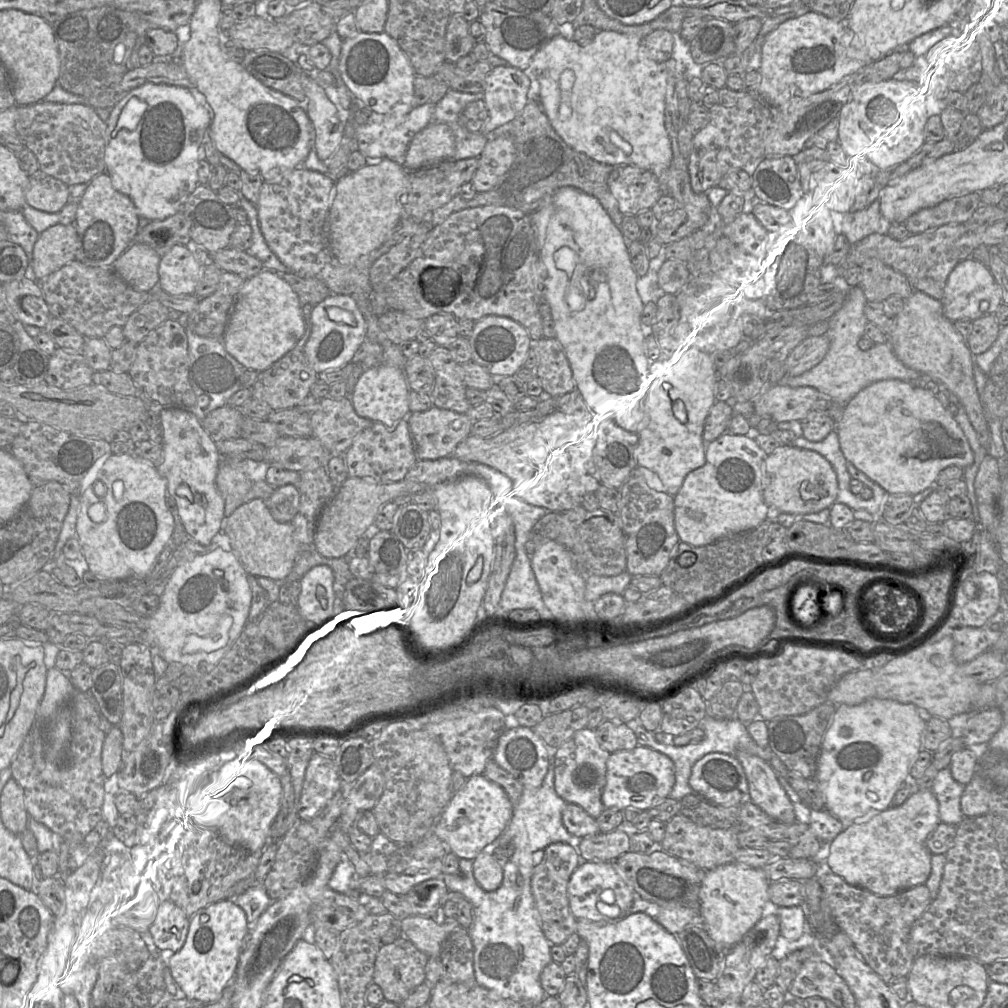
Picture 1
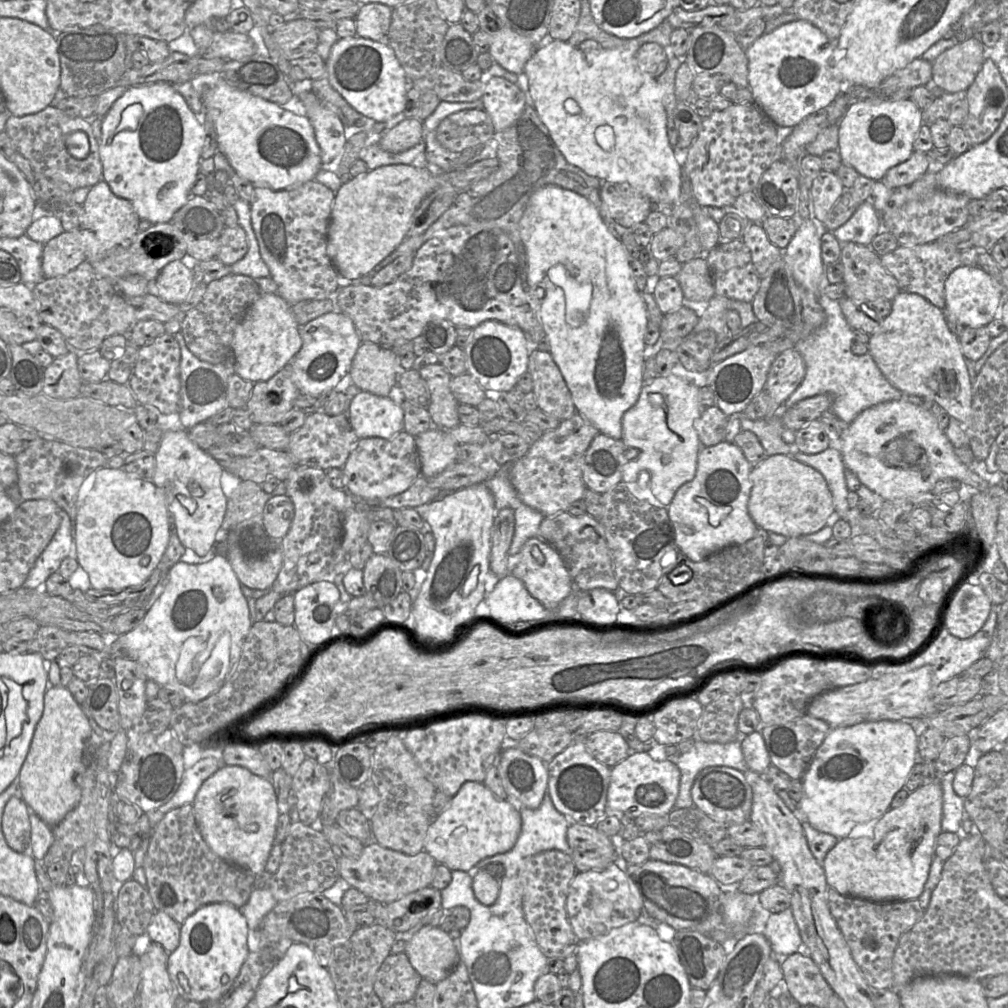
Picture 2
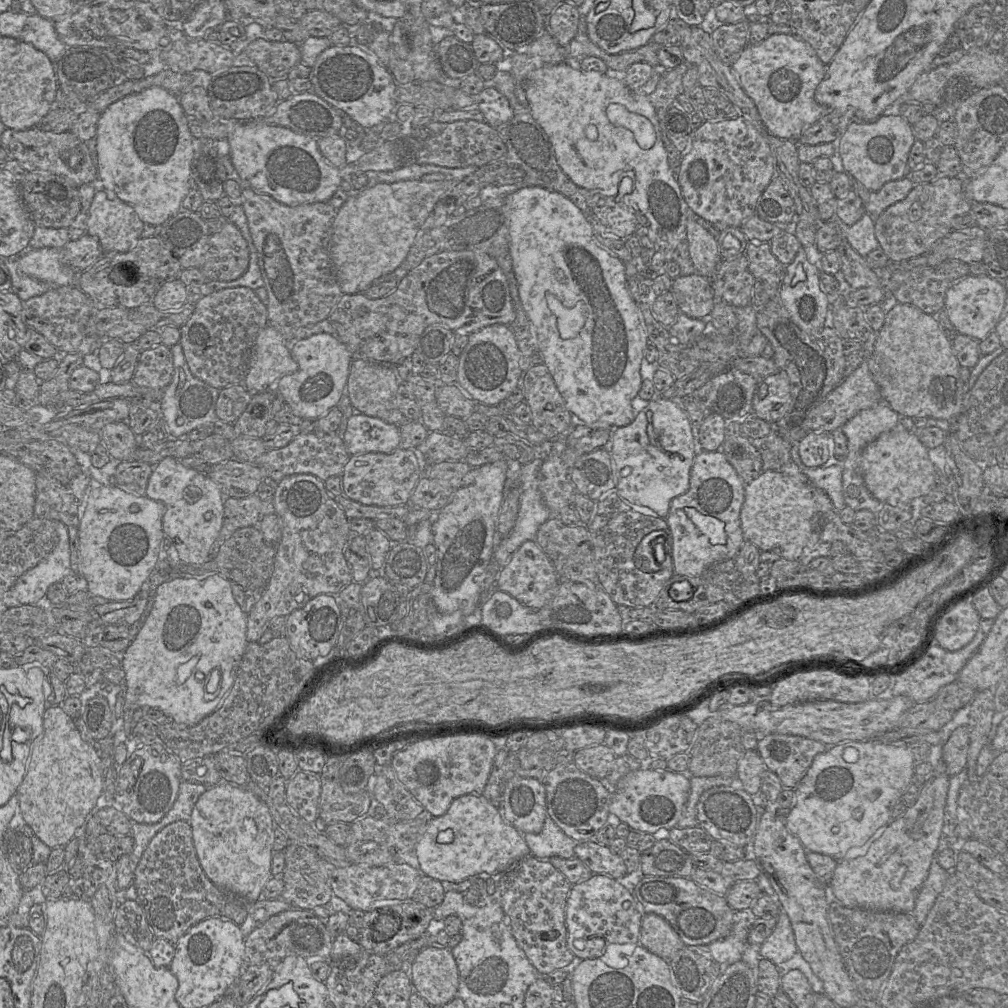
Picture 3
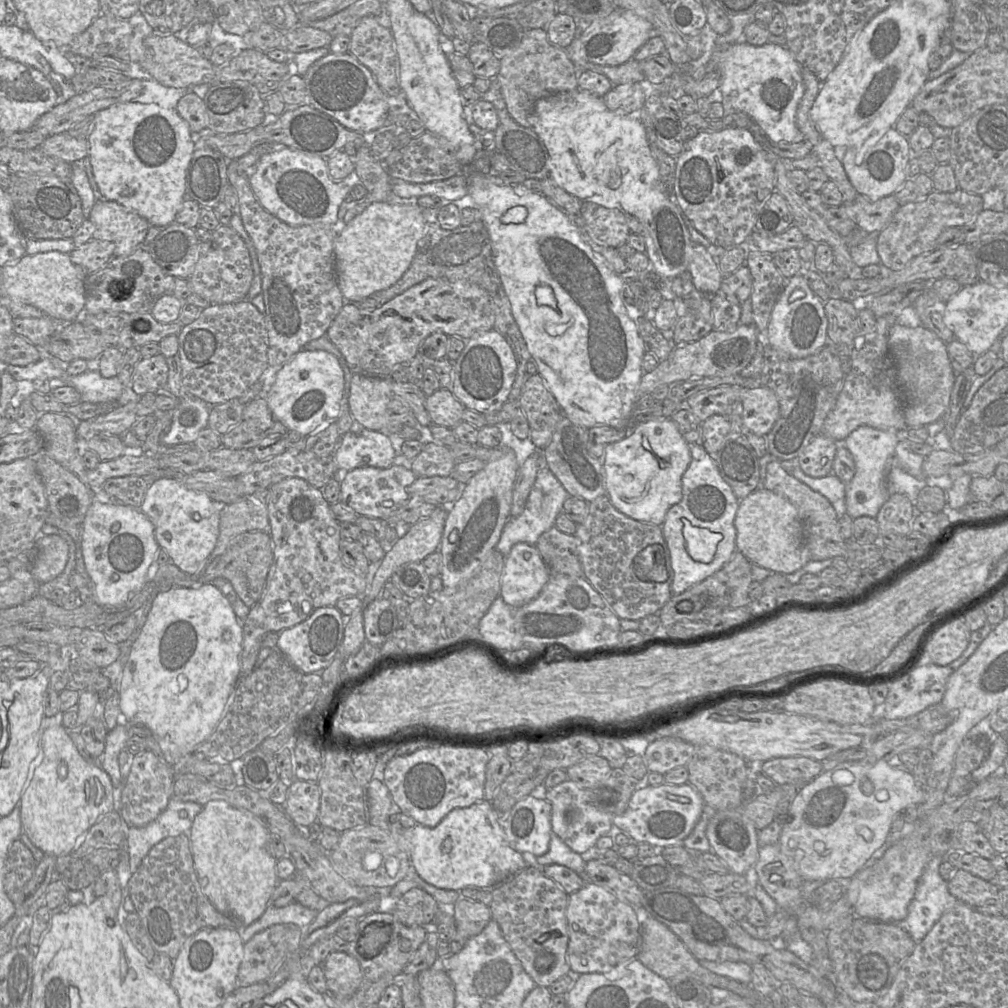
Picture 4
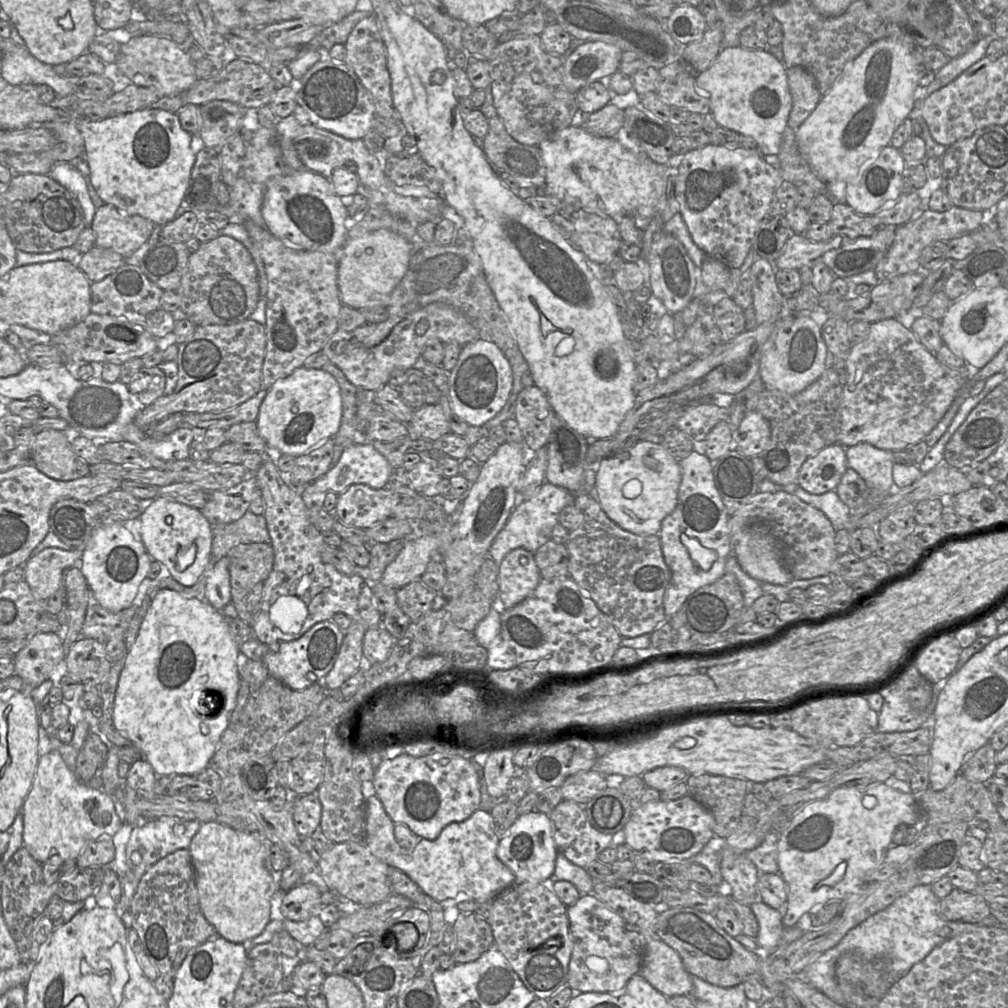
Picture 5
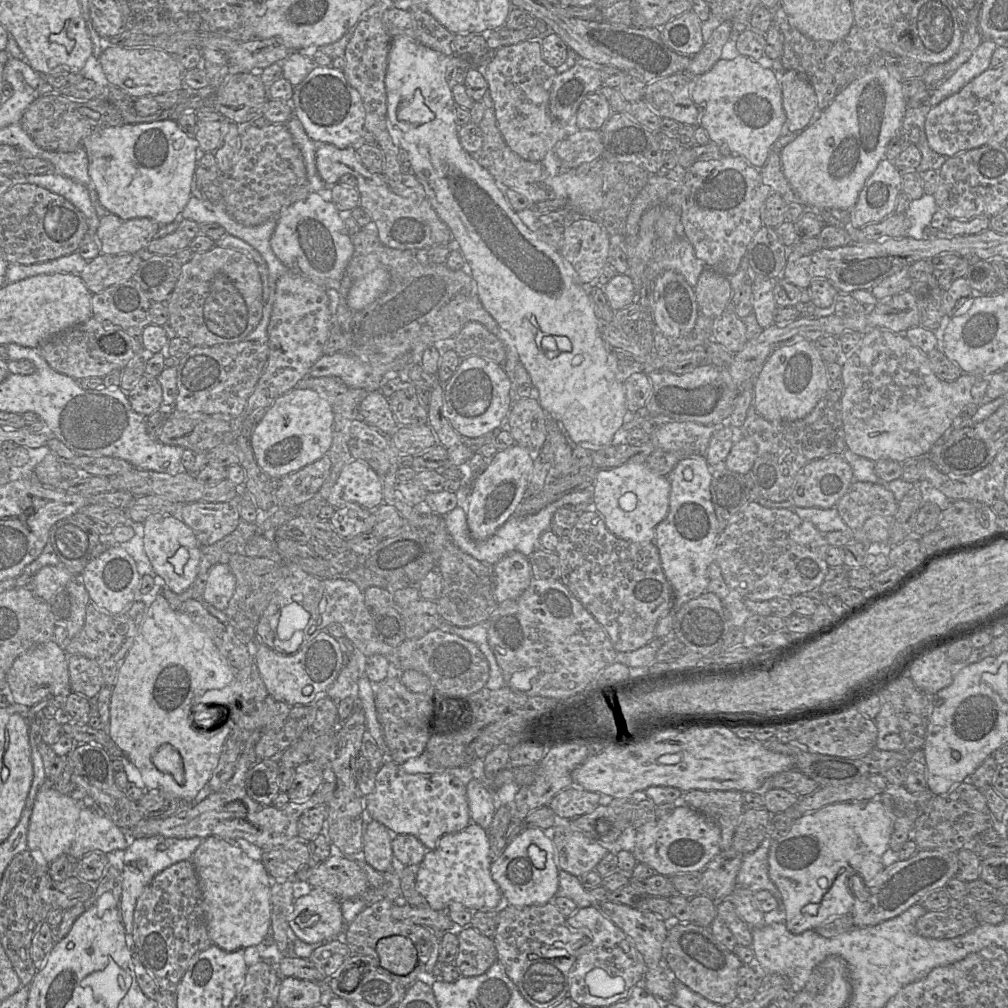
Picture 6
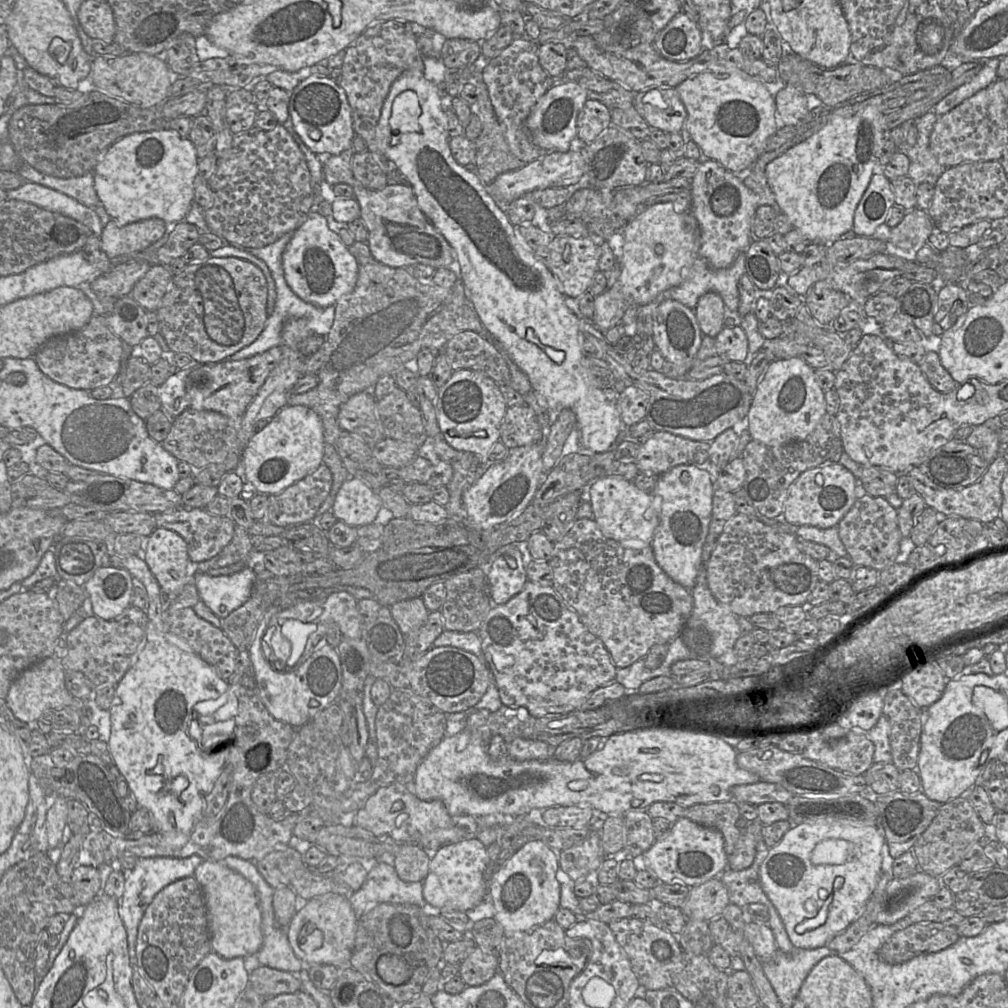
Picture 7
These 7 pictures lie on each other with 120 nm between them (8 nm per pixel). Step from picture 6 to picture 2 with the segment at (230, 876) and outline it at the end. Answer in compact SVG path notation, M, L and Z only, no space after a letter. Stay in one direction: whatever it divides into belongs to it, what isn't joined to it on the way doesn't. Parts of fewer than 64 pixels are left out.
M221 765L203 782L192 808L198 830L213 853L254 876L264 871L279 815L270 778L257 776L241 766Z

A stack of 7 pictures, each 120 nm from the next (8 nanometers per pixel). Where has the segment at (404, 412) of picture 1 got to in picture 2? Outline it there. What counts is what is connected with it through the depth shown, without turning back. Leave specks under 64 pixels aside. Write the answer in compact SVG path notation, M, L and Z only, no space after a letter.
M363 390L353 398L348 408L348 419L359 439L390 439L404 427L404 412L400 403L393 397Z

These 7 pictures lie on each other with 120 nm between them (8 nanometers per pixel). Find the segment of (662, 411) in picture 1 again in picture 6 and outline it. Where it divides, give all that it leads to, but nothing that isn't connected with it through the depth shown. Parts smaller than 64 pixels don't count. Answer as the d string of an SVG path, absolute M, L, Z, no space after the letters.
M626 463L598 471L592 493L592 507L602 516L608 530L629 542L653 542L656 527L669 510L670 483L667 476L655 474L645 463Z

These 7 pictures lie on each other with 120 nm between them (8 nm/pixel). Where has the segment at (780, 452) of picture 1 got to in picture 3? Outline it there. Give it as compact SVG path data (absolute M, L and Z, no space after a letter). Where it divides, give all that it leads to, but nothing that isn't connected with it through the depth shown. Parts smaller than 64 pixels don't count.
M768 470L745 485L740 524L745 541L763 551L774 551L787 560L799 560L804 551L820 542L819 512L810 488L787 475Z

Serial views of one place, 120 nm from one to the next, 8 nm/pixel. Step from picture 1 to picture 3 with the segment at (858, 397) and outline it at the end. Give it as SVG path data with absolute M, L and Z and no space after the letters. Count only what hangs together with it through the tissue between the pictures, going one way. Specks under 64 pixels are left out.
M902 419L896 427L883 433L863 450L861 470L870 494L884 504L909 503L916 497L925 496L937 484L937 472L929 457L929 449L923 445L914 432L903 425Z

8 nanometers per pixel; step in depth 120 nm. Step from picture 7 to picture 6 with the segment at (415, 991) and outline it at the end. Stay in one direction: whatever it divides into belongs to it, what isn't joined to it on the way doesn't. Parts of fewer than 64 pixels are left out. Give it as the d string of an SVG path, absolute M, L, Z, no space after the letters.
M389 898L378 899L366 906L354 920L347 925L342 938L349 946L351 954L360 954L372 959L372 965L375 967L380 965L376 952L376 946L380 939L393 935L402 935L409 938L414 943L417 950L417 963L408 978L401 976L399 980L407 983L407 987L410 987L418 979L429 982L433 975L426 975L425 965L432 948L432 932L422 925L394 919L391 915L393 906L394 902Z

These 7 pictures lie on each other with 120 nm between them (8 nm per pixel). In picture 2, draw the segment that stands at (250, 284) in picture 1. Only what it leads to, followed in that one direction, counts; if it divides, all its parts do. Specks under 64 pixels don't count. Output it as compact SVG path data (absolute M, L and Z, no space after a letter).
M261 293L234 331L232 371L256 383L272 378L291 363L302 347L302 338L292 306L278 293Z

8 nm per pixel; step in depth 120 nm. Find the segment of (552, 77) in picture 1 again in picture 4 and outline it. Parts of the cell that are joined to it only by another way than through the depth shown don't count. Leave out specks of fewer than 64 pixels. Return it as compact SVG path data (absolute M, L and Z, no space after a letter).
M577 89L537 100L532 113L532 128L548 151L552 162L551 178L560 188L583 202L593 202L636 217L643 226L645 253L651 269L660 279L670 280L688 270L693 242L683 220L684 213L663 187L658 165L647 142L647 130L641 121L611 112L601 97Z

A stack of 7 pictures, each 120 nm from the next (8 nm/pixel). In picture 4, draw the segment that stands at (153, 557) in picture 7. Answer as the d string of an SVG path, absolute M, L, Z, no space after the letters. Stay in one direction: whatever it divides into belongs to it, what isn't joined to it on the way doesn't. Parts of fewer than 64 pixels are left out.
M162 477L149 483L140 510L152 522L159 547L167 552L174 565L189 577L204 572L210 563L204 561L212 553L219 536L218 503L204 492L187 488L178 479Z

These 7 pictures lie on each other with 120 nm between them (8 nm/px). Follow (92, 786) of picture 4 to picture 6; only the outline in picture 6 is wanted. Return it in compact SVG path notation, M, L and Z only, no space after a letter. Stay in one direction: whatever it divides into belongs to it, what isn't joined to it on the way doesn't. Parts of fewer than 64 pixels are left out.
M46 781L38 791L34 802L28 828L27 846L27 851L38 863L49 865L59 856L69 856L73 860L78 860L92 851L101 851L105 854L115 850L125 851L128 844L125 831L116 826L108 817L79 806L68 794L62 794L53 784Z

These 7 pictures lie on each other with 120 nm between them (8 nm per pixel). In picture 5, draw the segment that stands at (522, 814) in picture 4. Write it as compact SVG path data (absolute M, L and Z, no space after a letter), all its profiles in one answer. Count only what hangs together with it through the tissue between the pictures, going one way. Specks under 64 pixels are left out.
M535 810L518 816L500 839L497 857L513 872L515 882L548 882L554 873L557 852L550 816Z

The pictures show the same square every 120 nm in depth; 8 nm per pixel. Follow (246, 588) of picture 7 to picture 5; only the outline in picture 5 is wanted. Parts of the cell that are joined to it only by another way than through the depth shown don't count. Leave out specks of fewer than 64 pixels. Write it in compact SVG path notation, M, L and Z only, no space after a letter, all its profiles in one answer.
M221 558L206 572L204 591L201 596L217 610L232 602L229 559Z

